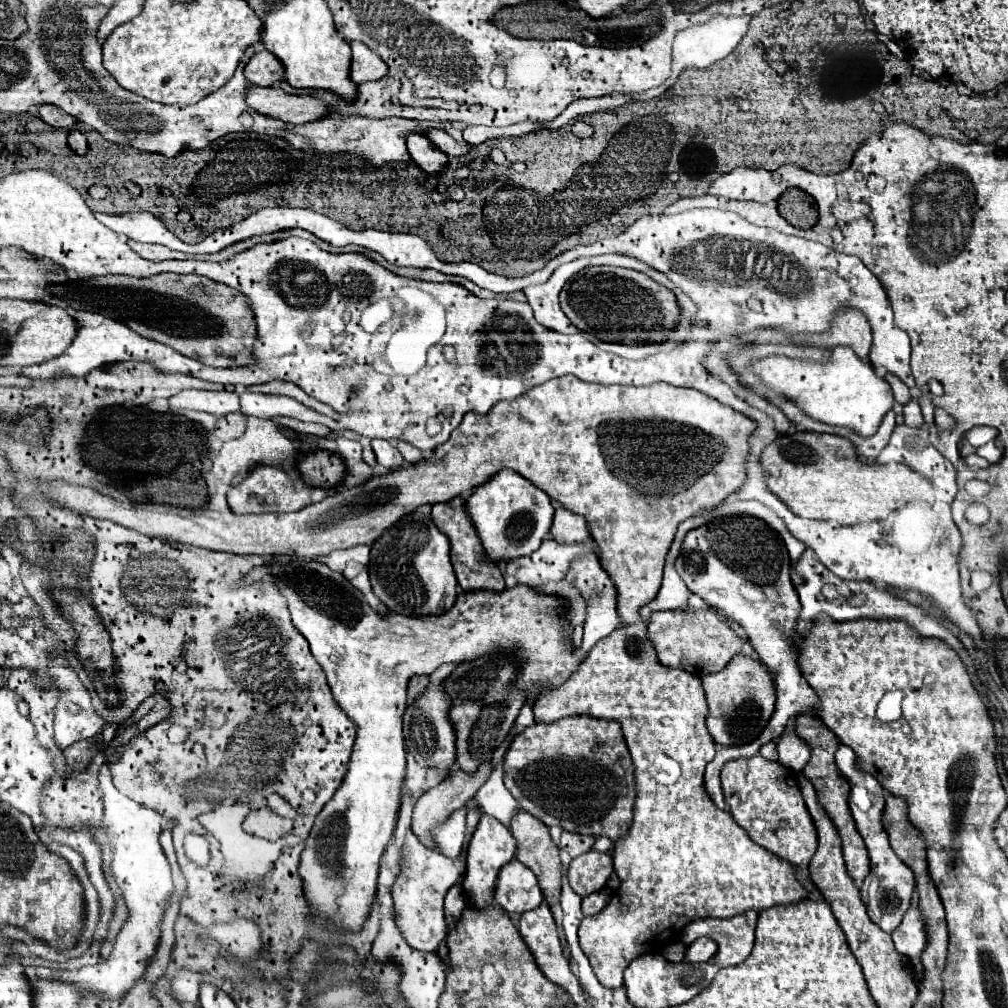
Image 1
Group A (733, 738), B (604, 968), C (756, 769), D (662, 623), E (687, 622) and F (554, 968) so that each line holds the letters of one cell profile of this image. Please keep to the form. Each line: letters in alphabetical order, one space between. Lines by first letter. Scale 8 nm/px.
A
B
C
D E
F

